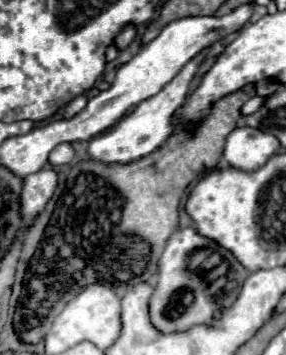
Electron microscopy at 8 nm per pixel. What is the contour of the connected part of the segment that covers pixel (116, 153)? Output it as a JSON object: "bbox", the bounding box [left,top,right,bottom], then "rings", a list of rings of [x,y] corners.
{"bbox":[87,54,203,164],"rings":[[[199,54],[195,60],[185,64],[181,68],[181,72],[169,84],[165,84],[161,88],[161,92],[139,102],[131,112],[127,112],[109,130],[91,138],[89,146],[87,146],[87,154],[91,156],[91,160],[103,162],[103,164],[129,164],[129,162],[135,162],[135,160],[151,154],[153,150],[157,150],[173,132],[173,124],[171,124],[173,110],[177,110],[177,106],[181,106],[181,102],[185,102],[185,94],[189,92],[189,84],[201,64],[201,58],[203,58],[203,54]]]}

